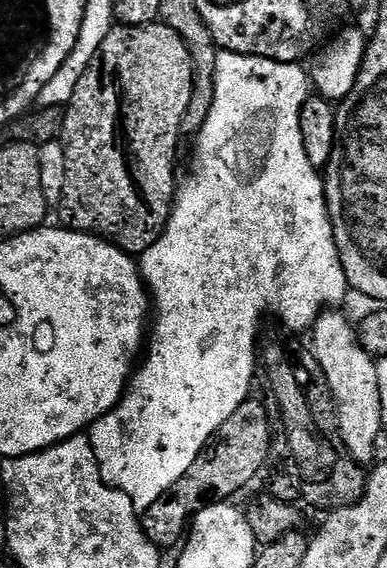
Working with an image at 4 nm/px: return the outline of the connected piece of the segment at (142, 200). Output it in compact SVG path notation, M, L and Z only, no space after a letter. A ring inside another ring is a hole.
M153 22L151 24L134 24L131 26L113 26L110 34L102 38L102 46L98 46L98 54L90 62L90 66L78 78L78 86L70 98L70 102L64 108L64 129L60 132L60 140L64 146L66 158L66 182L62 190L62 198L58 205L60 211L59 223L65 228L71 228L74 232L87 232L90 236L99 236L101 240L121 248L129 254L139 254L154 246L158 238L164 232L168 219L172 213L172 205L176 198L178 187L178 172L176 176L176 147L182 141L182 118L186 114L186 106L190 106L190 94L192 93L192 59L190 52L186 50L184 39L170 26Z

